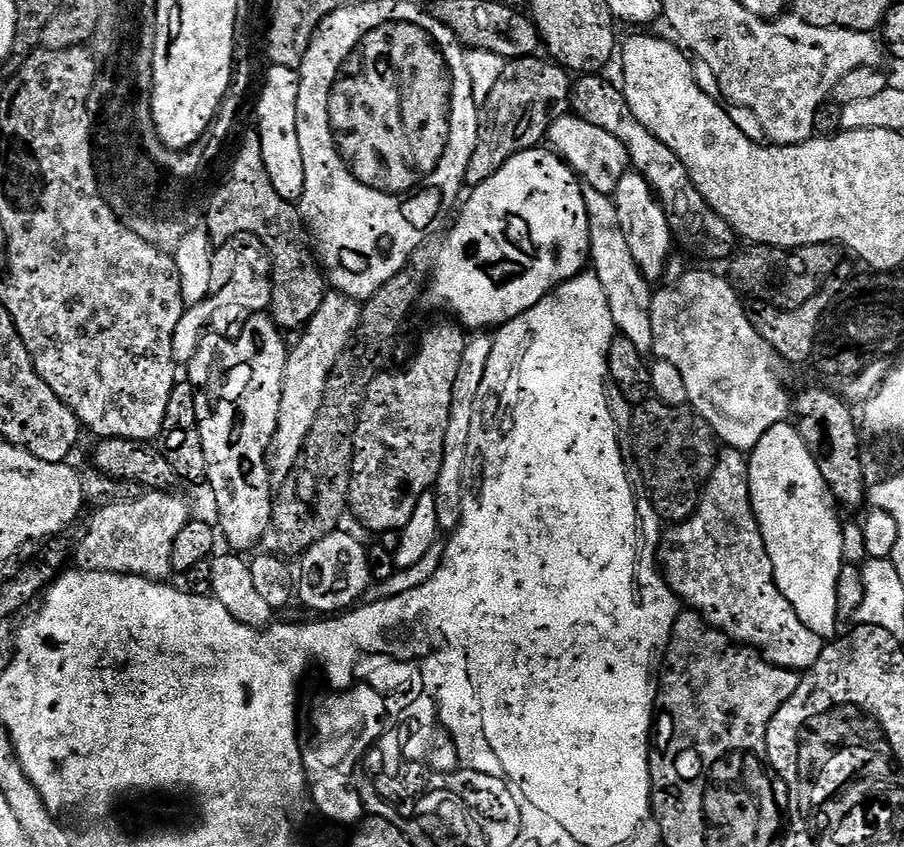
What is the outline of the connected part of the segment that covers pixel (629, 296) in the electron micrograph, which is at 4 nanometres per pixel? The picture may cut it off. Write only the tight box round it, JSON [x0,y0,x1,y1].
[586,194,656,355]

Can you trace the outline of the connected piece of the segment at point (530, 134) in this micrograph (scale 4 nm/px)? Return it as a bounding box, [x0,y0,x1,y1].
[495,55,574,158]

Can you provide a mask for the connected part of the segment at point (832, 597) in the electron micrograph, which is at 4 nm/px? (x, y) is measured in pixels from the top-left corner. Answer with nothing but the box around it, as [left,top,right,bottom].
[747,423,844,638]

